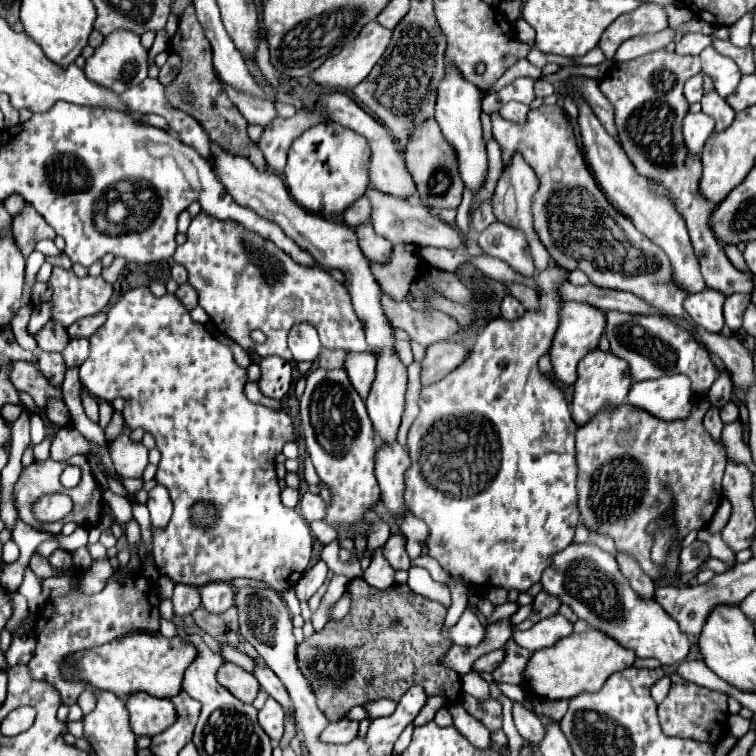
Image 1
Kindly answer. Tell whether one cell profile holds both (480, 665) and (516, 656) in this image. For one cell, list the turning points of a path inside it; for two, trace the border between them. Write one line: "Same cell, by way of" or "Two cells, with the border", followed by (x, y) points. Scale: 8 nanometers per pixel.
Two cells, with the border (492, 673), (504, 662), (506, 652), (503, 648)

